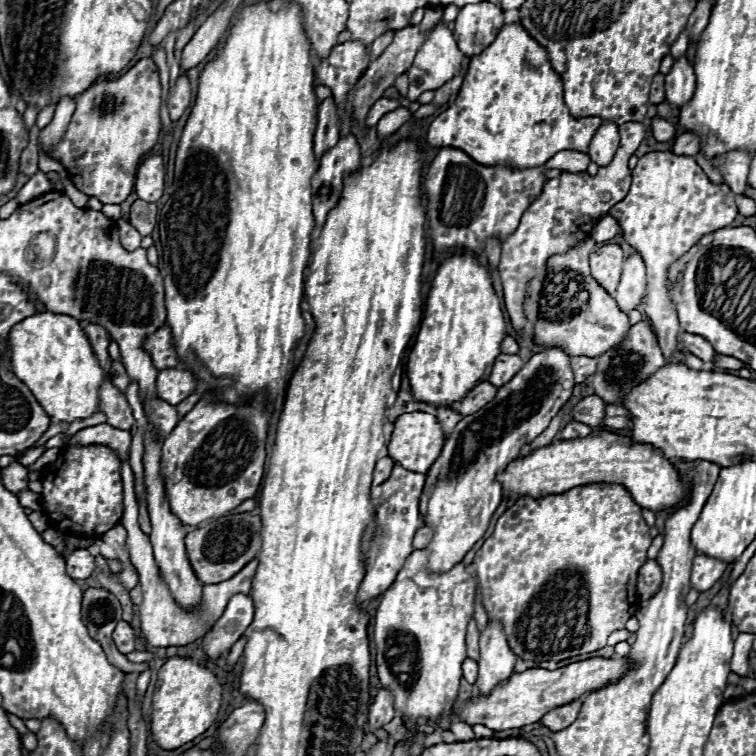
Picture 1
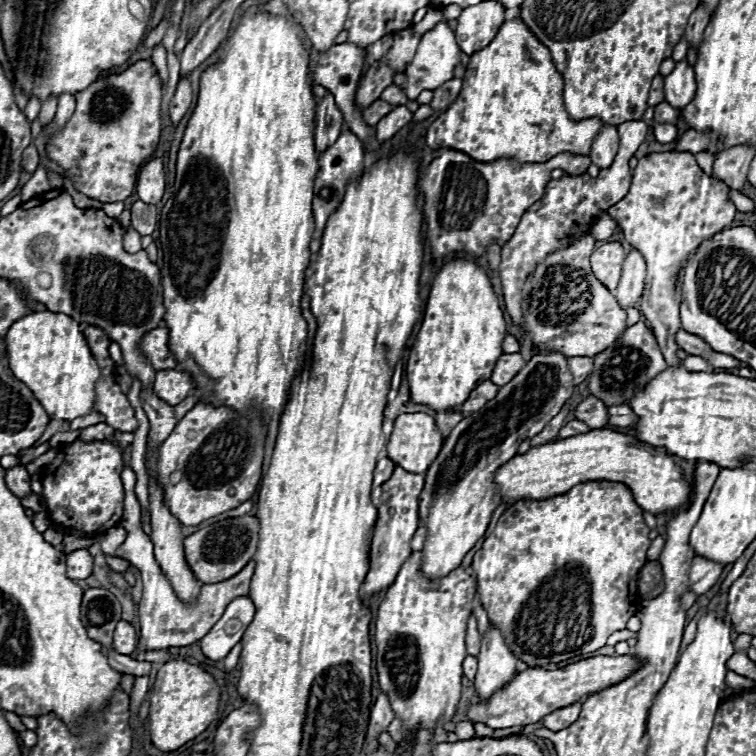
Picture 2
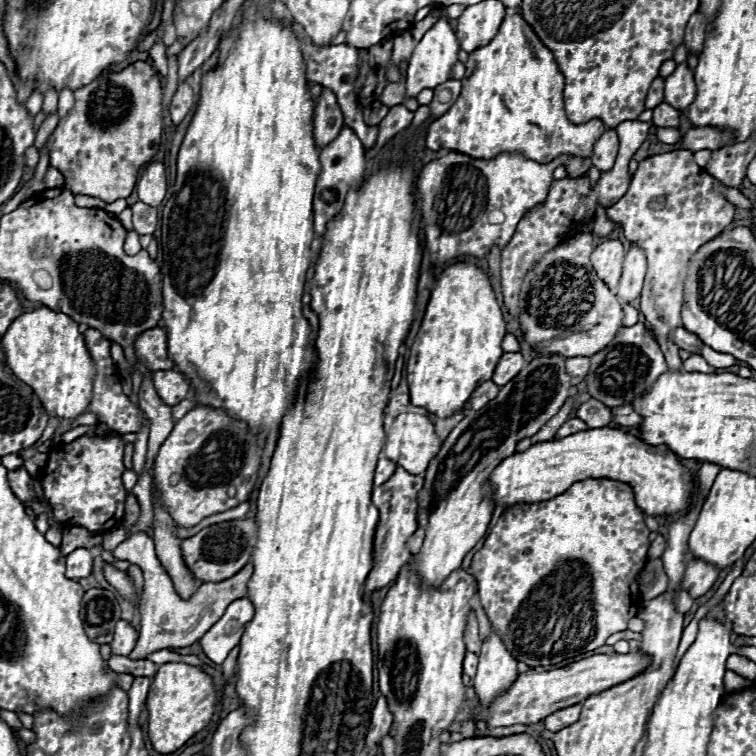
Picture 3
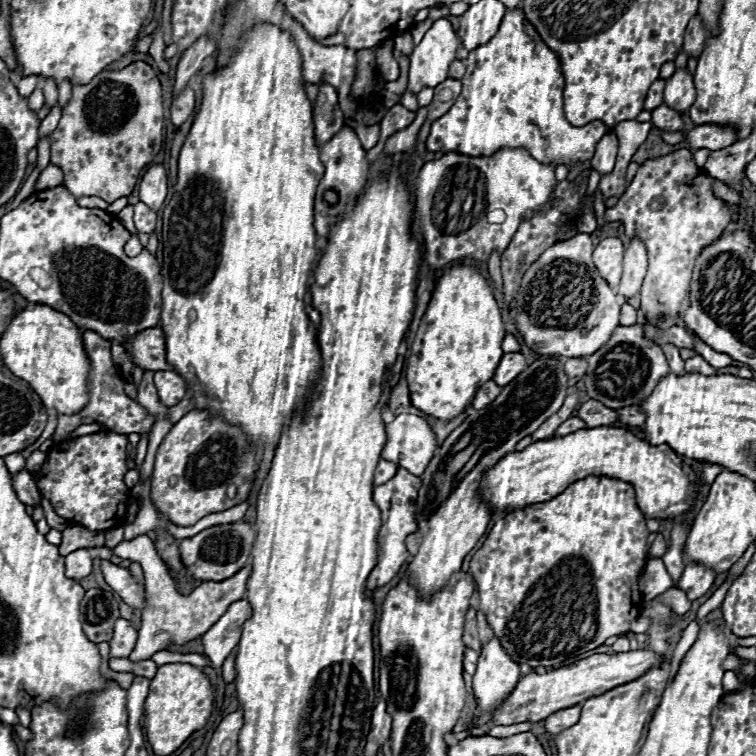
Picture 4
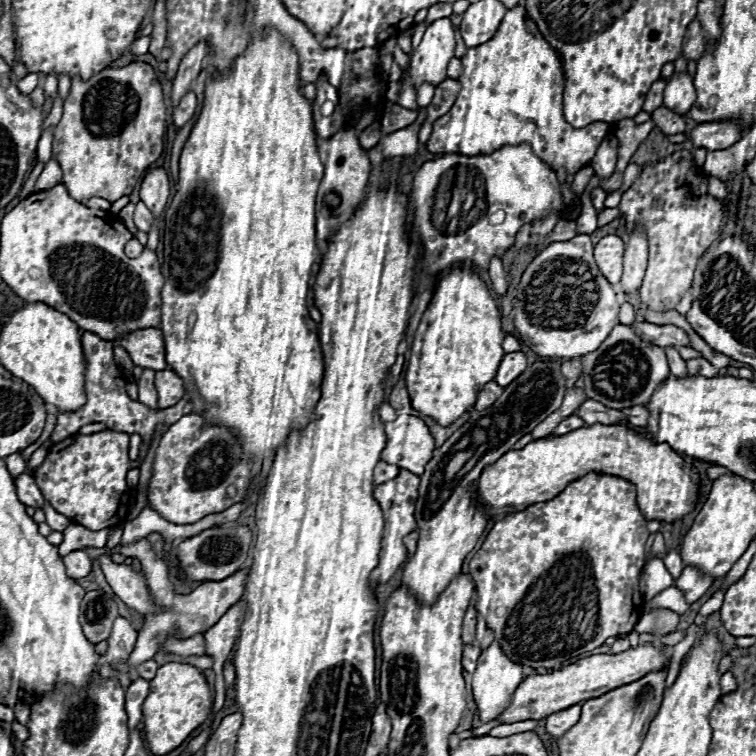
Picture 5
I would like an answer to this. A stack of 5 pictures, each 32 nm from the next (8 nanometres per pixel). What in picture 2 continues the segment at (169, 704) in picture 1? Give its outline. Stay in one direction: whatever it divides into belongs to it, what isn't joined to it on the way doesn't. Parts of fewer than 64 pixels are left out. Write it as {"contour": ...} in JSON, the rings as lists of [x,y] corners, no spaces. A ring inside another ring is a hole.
{"contour":[[[170,660],[160,666],[150,692],[150,740],[162,752],[172,752],[204,732],[216,716],[220,688],[200,666],[184,660]]]}

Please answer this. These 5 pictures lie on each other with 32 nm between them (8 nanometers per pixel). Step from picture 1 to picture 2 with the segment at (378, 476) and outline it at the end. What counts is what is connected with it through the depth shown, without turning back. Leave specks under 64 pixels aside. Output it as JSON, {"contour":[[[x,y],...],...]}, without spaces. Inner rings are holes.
{"contour":[[[380,458],[378,464],[376,464],[376,470],[374,470],[374,486],[380,486],[384,484],[390,476],[392,476],[392,470],[396,468],[396,464],[388,458]]]}

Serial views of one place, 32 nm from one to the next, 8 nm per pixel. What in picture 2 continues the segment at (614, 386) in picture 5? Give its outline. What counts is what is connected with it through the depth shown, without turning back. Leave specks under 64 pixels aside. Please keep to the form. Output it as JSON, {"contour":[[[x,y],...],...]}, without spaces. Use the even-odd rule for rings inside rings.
{"contour":[[[638,322],[620,334],[620,338],[604,352],[596,354],[594,358],[594,370],[588,376],[588,390],[592,396],[600,398],[606,406],[620,406],[626,404],[636,392],[640,392],[660,370],[666,370],[664,356],[656,344],[656,338],[652,330],[644,324]]]}

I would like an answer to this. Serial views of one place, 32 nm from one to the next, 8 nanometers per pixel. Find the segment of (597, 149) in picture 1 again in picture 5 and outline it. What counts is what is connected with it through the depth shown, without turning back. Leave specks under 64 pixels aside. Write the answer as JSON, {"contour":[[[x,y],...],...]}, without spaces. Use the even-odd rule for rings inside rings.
{"contour":[[[608,134],[608,138],[604,138],[604,142],[600,144],[596,156],[590,162],[590,166],[594,168],[594,172],[600,178],[600,182],[604,178],[610,178],[614,174],[614,168],[616,168],[616,152],[618,152],[618,140],[616,140],[614,134]]]}

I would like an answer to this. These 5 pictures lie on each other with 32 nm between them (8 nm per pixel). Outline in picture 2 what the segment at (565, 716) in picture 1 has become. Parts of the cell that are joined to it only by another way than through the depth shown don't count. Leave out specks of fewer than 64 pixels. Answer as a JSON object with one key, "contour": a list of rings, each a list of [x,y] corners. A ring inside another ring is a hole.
{"contour":[[[576,702],[576,704],[572,704],[572,706],[554,710],[552,714],[544,716],[542,722],[544,722],[544,726],[546,726],[548,730],[552,730],[552,732],[562,730],[562,728],[568,728],[572,722],[576,722],[576,718],[578,718],[578,714],[580,714],[580,706],[582,706],[582,702]]]}

